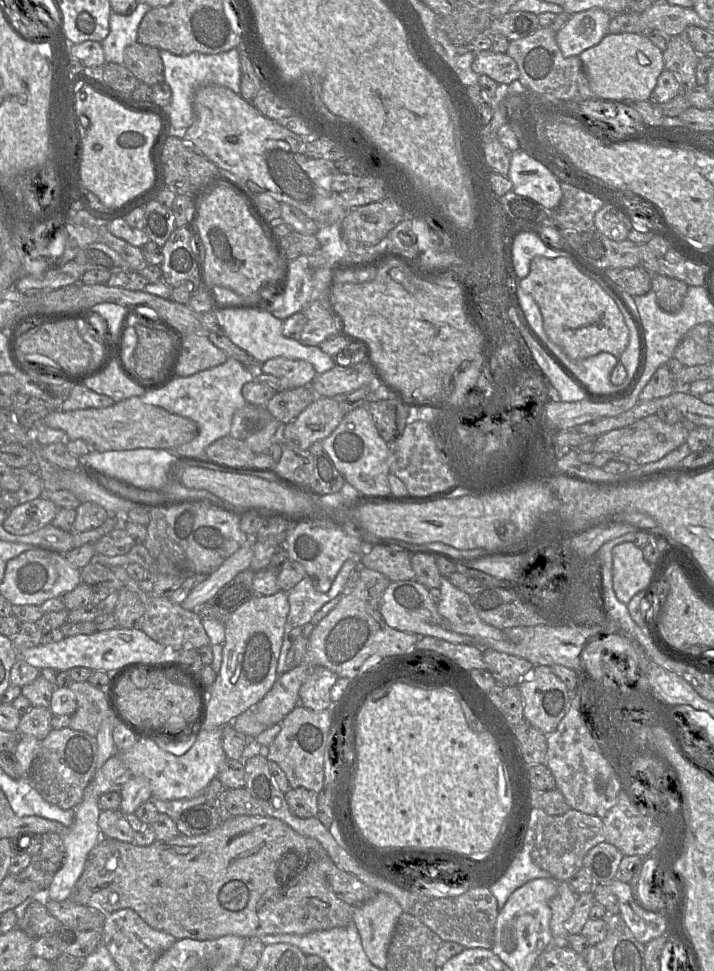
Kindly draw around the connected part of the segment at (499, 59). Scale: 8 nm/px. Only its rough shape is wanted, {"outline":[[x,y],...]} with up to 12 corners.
{"outline":[[479,51],[471,65],[500,85],[517,85],[519,70],[507,53]]}

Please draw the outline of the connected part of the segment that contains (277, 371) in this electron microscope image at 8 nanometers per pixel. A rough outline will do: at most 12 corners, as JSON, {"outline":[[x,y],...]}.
{"outline":[[276,357],[261,364],[262,374],[310,386],[317,376],[304,360]]}

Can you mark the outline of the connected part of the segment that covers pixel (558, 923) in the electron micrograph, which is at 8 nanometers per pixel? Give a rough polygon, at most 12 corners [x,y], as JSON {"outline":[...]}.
{"outline":[[558,881],[550,901],[552,940],[549,947],[569,946],[565,922],[578,894]]}

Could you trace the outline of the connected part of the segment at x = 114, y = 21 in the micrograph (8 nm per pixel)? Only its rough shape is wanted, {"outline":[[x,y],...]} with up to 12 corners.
{"outline":[[138,2],[131,14],[111,11],[100,42],[105,62],[124,64],[137,42],[139,24],[151,8]]}

